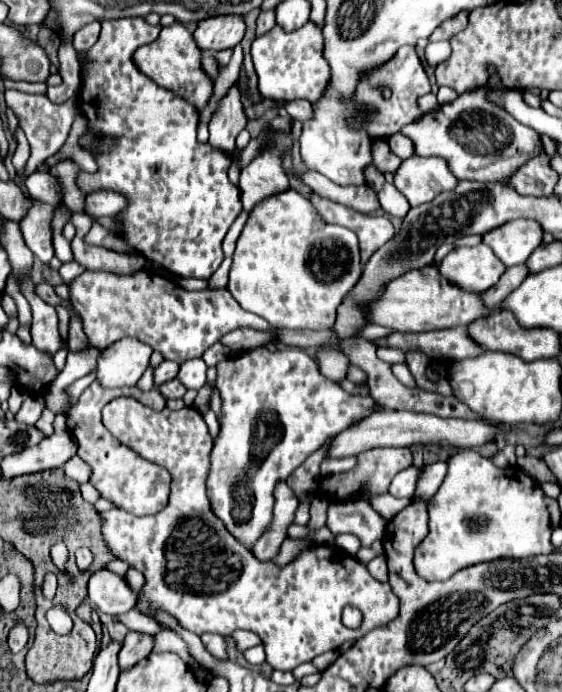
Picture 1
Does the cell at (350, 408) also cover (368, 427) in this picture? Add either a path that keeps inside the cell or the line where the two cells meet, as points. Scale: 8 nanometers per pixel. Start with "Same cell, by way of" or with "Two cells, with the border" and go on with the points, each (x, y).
Two cells, with the border (329, 441), (337, 434), (343, 433), (343, 430), (351, 427), (354, 423), (359, 423), (363, 418), (368, 418), (368, 415), (374, 414), (377, 406)

